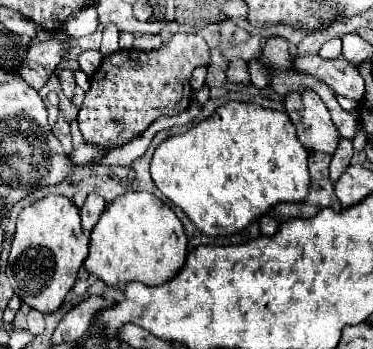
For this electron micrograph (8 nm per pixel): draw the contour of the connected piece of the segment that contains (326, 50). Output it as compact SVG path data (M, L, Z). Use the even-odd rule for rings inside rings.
M331 39L319 49L319 57L323 59L339 59L341 57L341 39Z

